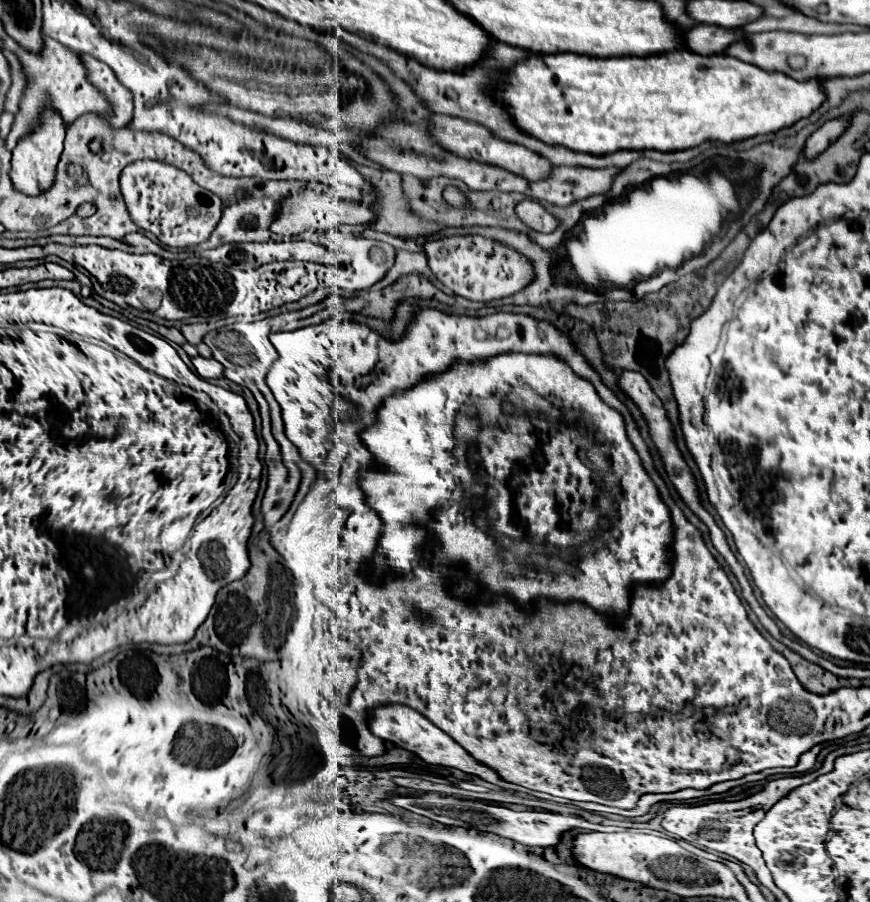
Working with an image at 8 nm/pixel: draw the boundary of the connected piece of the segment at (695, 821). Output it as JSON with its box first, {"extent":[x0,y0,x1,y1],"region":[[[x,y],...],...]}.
{"extent":[662,773,816,885],"region":[[[816,773],[772,779],[772,781],[768,781],[768,785],[762,791],[758,791],[746,799],[740,799],[740,801],[710,801],[706,805],[672,805],[664,813],[662,827],[664,827],[664,831],[672,833],[676,839],[690,841],[696,847],[704,847],[710,853],[716,853],[716,857],[720,857],[720,861],[725,864],[726,861],[740,861],[742,864],[750,865],[756,871],[760,883],[768,885],[768,881],[774,881],[774,879],[762,859],[760,849],[756,847],[752,829],[778,799],[782,799],[788,791],[792,791],[804,783],[810,783],[814,777],[816,777]]]}

